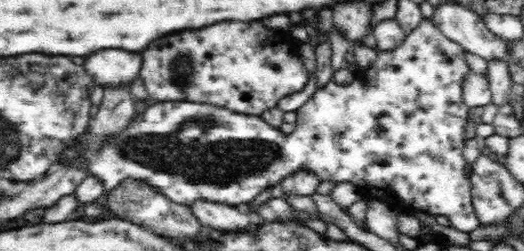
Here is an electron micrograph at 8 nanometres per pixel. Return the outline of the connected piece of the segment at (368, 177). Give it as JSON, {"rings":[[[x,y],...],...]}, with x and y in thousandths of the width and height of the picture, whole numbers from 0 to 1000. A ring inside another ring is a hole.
{"rings":[[[805,72],[800,84],[798,108],[792,108],[769,159],[767,175],[744,203],[721,207],[719,239],[704,259],[702,283],[687,315],[676,315],[666,335],[647,335],[641,327],[622,327],[607,335],[599,347],[599,371],[584,410],[576,414],[561,442],[567,458],[563,522],[546,538],[532,510],[523,510],[519,498],[504,486],[496,458],[483,450],[464,450],[439,442],[437,430],[416,426],[414,414],[403,410],[370,410],[368,398],[332,398],[307,406],[300,402],[294,418],[286,418],[271,458],[254,458],[254,474],[231,526],[219,530],[218,542],[204,542],[202,554],[191,558],[187,574],[176,562],[176,506],[168,506],[156,542],[145,542],[135,558],[134,574],[122,574],[118,594],[111,602],[115,618],[107,625],[105,661],[126,661],[135,673],[141,661],[153,665],[164,697],[183,709],[195,729],[202,761],[214,761],[218,745],[225,745],[237,713],[260,709],[267,721],[282,729],[288,745],[298,749],[305,769],[317,777],[326,801],[344,809],[363,825],[370,801],[399,797],[403,809],[435,813],[439,825],[477,821],[502,757],[517,749],[531,729],[542,721],[542,705],[565,689],[565,681],[595,681],[603,689],[613,725],[634,717],[639,733],[653,721],[668,721],[676,741],[687,753],[689,765],[702,765],[706,753],[725,753],[733,761],[729,801],[746,813],[750,801],[782,809],[786,833],[807,837],[821,849],[824,861],[849,857],[859,884],[859,900],[874,920],[889,924],[905,920],[918,900],[910,865],[910,845],[905,841],[903,789],[899,777],[899,725],[895,701],[889,697],[889,665],[895,657],[884,625],[889,522],[889,490],[893,470],[906,462],[903,434],[889,418],[882,386],[882,327],[884,303],[889,299],[895,259],[887,231],[887,203],[880,175],[855,155],[844,124],[828,100],[826,84],[817,72]]]}

